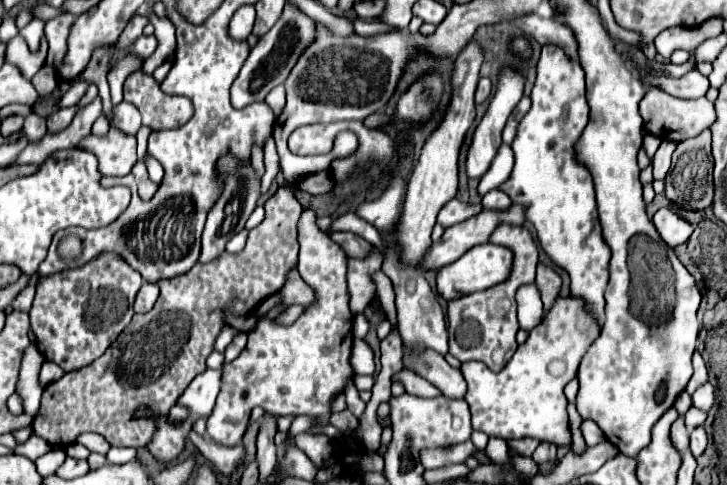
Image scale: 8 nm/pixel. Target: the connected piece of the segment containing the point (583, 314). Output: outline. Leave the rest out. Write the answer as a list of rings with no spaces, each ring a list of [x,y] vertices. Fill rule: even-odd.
[[[558,296],[552,308],[544,314],[542,322],[528,334],[528,340],[518,346],[516,354],[508,362],[508,366],[502,372],[490,372],[482,362],[466,362],[462,364],[462,374],[466,374],[466,402],[470,406],[472,414],[472,428],[480,430],[488,436],[494,438],[534,438],[538,442],[550,442],[558,448],[566,448],[572,442],[570,434],[570,420],[566,412],[566,396],[564,396],[564,386],[576,376],[578,364],[590,344],[598,338],[600,334],[600,322],[586,310],[586,302],[576,296]]]

